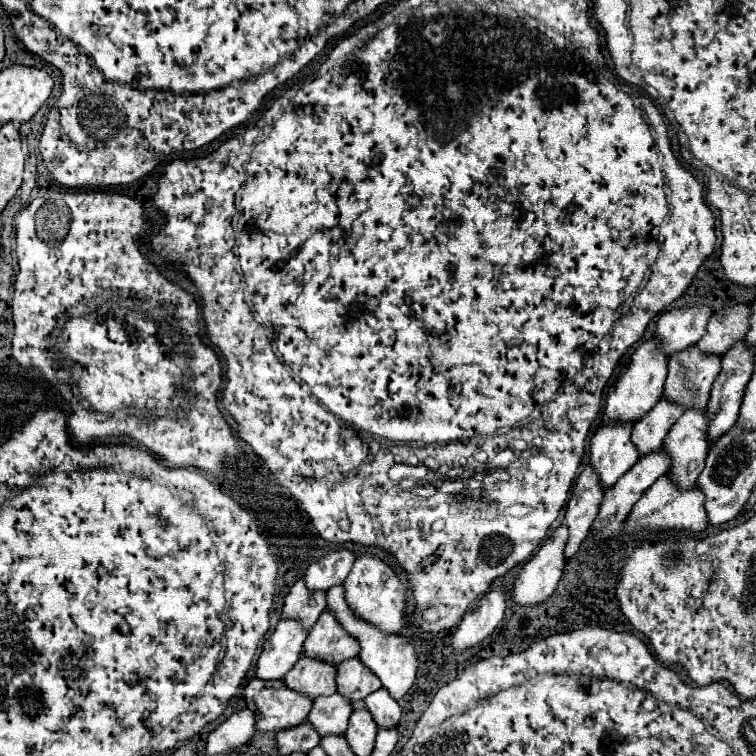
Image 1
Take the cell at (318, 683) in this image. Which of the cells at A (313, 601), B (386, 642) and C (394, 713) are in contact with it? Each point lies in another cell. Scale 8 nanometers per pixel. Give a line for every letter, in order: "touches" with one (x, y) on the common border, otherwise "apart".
A: apart
B: apart
C: apart

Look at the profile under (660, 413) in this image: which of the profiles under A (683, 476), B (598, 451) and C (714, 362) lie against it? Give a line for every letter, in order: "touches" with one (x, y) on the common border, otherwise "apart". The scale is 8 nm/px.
A: touches (671, 427)
B: touches (632, 439)
C: touches (674, 400)

